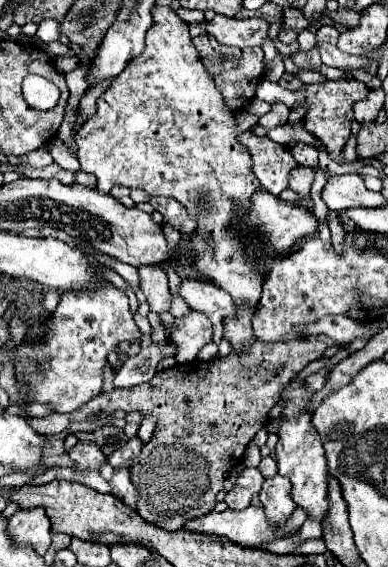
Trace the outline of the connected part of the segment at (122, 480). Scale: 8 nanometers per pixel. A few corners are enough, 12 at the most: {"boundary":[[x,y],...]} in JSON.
{"boundary":[[125,466],[113,470],[111,494],[135,508],[137,490]]}

